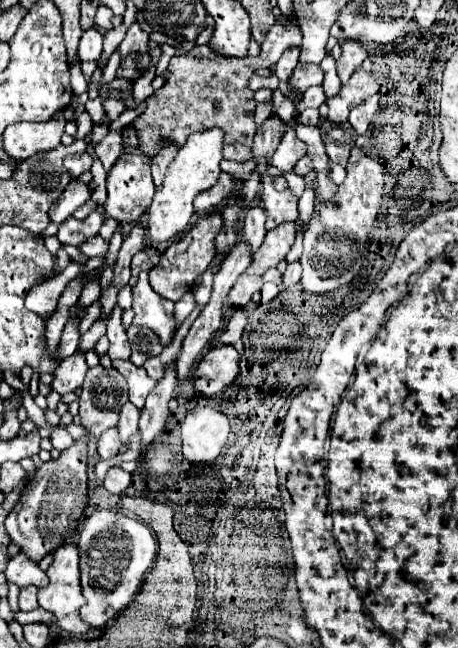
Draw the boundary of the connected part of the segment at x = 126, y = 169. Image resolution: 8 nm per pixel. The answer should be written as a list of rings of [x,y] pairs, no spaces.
[[[125,129],[125,159],[119,159],[107,175],[107,201],[103,205],[105,213],[119,221],[121,225],[129,225],[139,221],[141,215],[147,213],[153,201],[155,185],[149,171],[149,159],[141,157],[137,151],[137,137],[133,129]]]

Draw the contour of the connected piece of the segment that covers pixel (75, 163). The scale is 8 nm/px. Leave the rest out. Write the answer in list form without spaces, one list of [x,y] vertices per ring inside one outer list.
[[[81,153],[81,155],[69,155],[63,161],[65,169],[71,173],[71,179],[77,179],[81,173],[91,169],[91,157],[89,153]]]

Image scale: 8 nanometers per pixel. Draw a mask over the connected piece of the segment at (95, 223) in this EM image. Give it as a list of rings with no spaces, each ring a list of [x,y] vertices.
[[[93,211],[89,217],[85,217],[83,221],[71,217],[65,219],[65,223],[59,225],[59,233],[57,239],[61,241],[61,245],[75,245],[81,247],[87,239],[91,239],[93,235],[99,233],[103,225],[103,215],[99,211]]]

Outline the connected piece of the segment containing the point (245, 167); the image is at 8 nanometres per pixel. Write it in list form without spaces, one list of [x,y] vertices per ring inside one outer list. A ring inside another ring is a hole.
[[[252,159],[246,162],[237,162],[232,160],[223,160],[220,164],[221,170],[234,177],[241,186],[248,180],[252,173]]]

